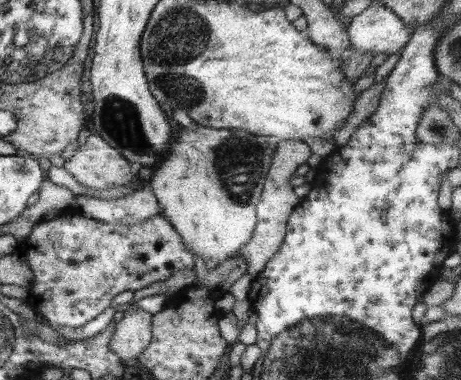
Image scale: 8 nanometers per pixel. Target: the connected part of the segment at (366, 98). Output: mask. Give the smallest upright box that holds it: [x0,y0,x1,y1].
[332,76,387,146]

